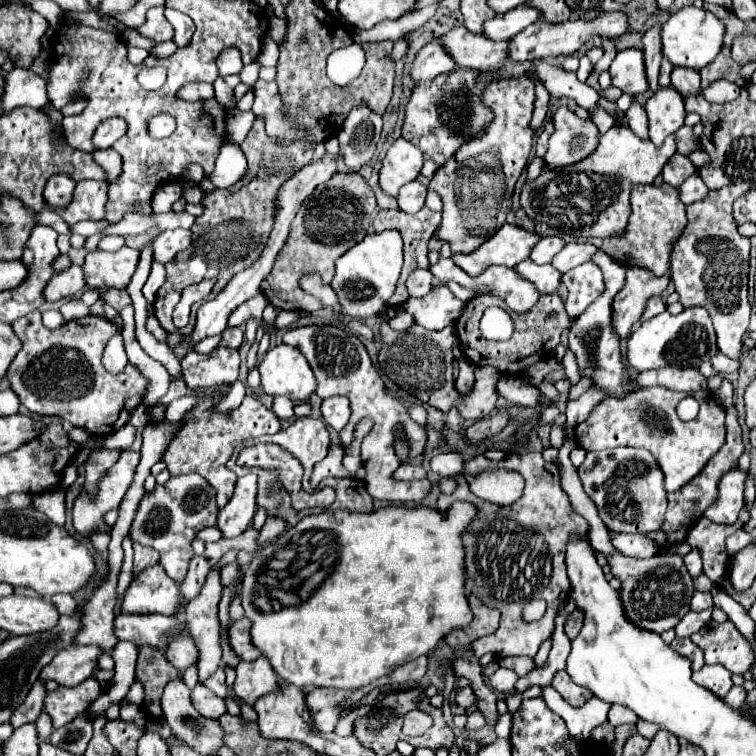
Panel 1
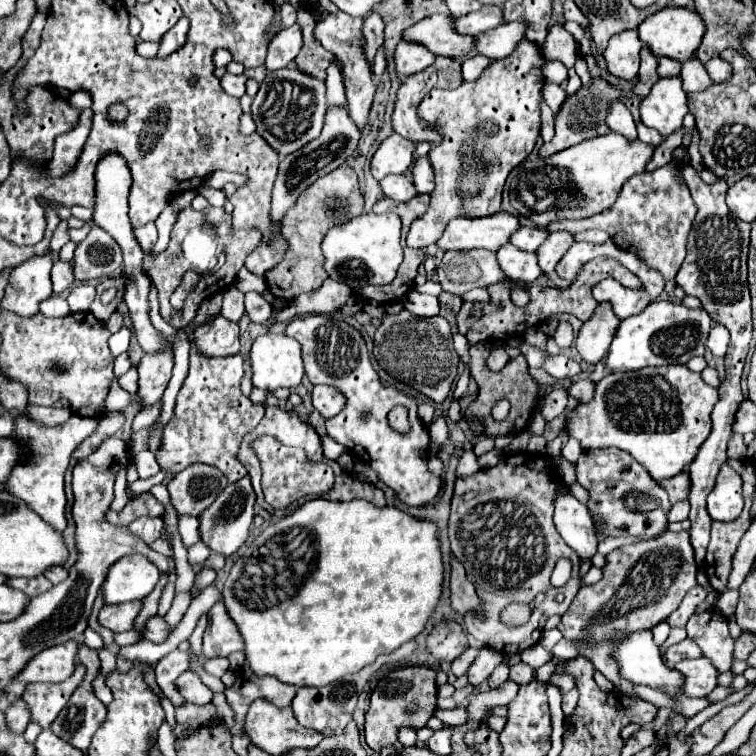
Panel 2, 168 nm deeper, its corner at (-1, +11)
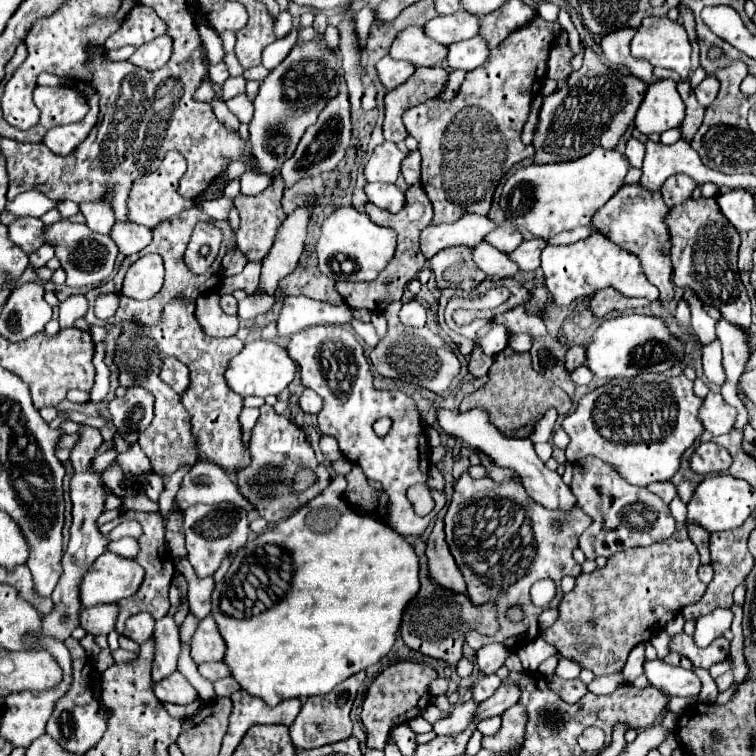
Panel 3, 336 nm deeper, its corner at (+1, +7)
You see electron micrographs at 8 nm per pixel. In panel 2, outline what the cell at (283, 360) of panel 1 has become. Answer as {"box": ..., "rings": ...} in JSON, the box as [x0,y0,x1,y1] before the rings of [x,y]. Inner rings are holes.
{"box":[250,334,304,392],"rings":[[[286,334],[258,336],[250,348],[250,368],[254,388],[272,392],[276,388],[296,388],[304,376],[300,344]]]}

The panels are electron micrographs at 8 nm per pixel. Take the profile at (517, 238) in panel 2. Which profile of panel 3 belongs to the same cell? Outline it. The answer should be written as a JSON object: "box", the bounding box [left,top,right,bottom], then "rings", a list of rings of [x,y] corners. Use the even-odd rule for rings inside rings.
{"box":[486,224,524,254],"rings":[[[504,224],[504,226],[498,226],[494,232],[490,232],[486,236],[486,242],[504,254],[510,254],[510,252],[514,252],[514,248],[518,248],[518,244],[524,242],[524,238],[520,232],[510,230],[510,226]]]}

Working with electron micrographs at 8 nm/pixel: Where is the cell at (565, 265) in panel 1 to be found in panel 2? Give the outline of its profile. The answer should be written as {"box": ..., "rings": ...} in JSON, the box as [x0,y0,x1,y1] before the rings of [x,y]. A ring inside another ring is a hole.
{"box":[536,230,572,274],"rings":[[[558,230],[558,232],[548,232],[548,238],[542,242],[542,246],[536,250],[536,256],[538,256],[538,264],[540,264],[540,270],[544,274],[550,274],[560,256],[564,256],[564,252],[572,246],[572,234],[566,232],[566,230]]]}

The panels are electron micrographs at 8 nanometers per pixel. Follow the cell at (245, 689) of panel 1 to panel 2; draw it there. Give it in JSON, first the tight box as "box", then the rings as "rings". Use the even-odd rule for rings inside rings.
{"box":[226,666,296,734],"rings":[[[244,666],[236,674],[236,682],[226,692],[226,702],[234,710],[234,728],[232,734],[242,734],[244,730],[244,718],[250,708],[250,704],[258,698],[264,698],[272,702],[276,708],[290,708],[292,698],[296,696],[296,688],[290,684],[280,684],[280,680],[270,678],[258,678],[248,672],[248,666]]]}

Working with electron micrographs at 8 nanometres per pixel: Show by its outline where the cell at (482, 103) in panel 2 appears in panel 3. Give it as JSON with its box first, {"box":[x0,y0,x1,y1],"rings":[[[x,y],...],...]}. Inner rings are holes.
{"box":[404,16,558,226],"rings":[[[538,16],[494,48],[486,64],[468,72],[454,100],[430,98],[404,112],[408,134],[420,142],[422,188],[434,208],[434,226],[456,222],[470,212],[486,216],[500,178],[514,164],[534,156],[534,146],[526,146],[520,136],[530,102],[544,84],[550,42],[558,30],[558,22],[550,24]]]}

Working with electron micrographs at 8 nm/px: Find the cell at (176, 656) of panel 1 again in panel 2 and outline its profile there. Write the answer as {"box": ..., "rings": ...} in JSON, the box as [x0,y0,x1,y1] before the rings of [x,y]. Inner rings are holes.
{"box":[142,616,170,644],"rings":[[[150,616],[150,618],[146,620],[146,624],[144,624],[142,634],[144,634],[146,640],[156,642],[156,644],[158,644],[158,642],[164,642],[164,640],[170,636],[168,626],[164,624],[164,620],[162,620],[160,616]]]}

